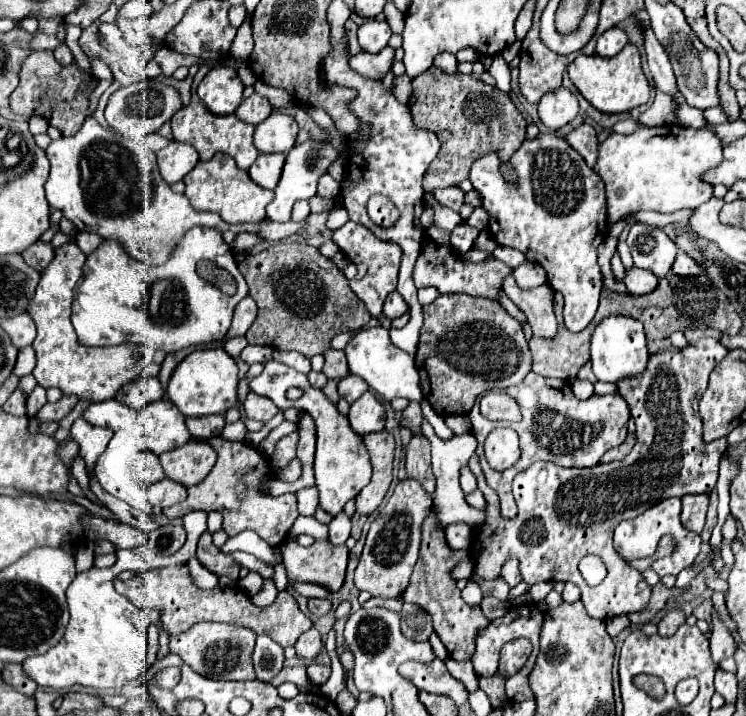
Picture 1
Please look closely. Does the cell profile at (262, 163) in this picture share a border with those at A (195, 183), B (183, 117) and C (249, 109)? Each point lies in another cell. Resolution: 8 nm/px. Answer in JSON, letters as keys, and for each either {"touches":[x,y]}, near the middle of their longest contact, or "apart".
{"A":{"touches":[257,183]},"B":{"touches":[252,162]},"C":"apart"}

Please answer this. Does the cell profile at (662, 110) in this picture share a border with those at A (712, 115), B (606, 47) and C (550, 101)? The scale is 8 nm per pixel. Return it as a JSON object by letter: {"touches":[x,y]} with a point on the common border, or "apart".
{"A":"apart","B":"apart","C":"apart"}

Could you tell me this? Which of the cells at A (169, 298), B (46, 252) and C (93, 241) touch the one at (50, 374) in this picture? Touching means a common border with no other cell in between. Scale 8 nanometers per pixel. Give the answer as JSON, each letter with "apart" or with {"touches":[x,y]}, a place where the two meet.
{"A":{"touches":[100,345]},"B":{"touches":[51,261]},"C":{"touches":[79,249]}}

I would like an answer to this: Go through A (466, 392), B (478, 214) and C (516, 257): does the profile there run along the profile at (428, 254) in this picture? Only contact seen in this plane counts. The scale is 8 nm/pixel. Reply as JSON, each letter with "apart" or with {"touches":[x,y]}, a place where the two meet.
{"A":{"touches":[470,295]},"B":"apart","C":{"touches":[504,263]}}

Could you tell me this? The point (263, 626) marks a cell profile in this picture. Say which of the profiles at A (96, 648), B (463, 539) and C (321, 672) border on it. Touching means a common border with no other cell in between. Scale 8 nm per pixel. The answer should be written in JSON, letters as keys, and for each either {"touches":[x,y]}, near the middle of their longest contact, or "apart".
{"A":{"touches":[121,593]},"B":"apart","C":"apart"}

